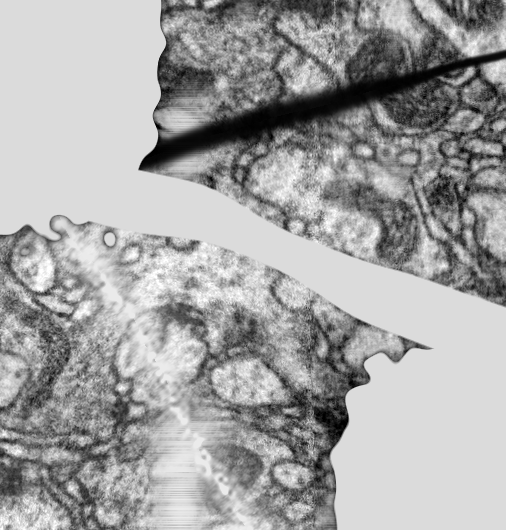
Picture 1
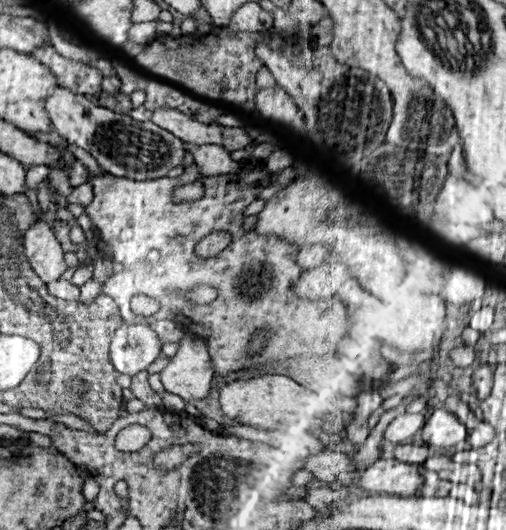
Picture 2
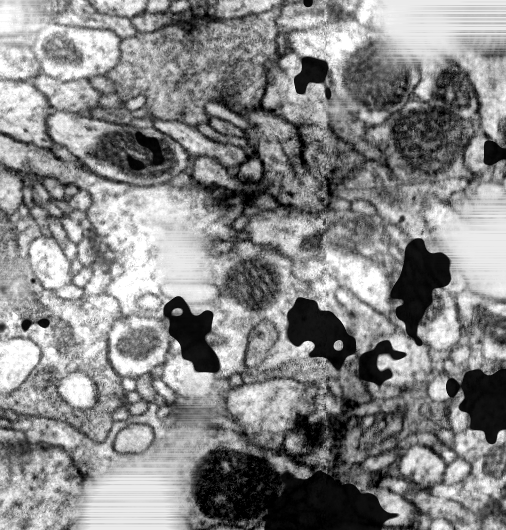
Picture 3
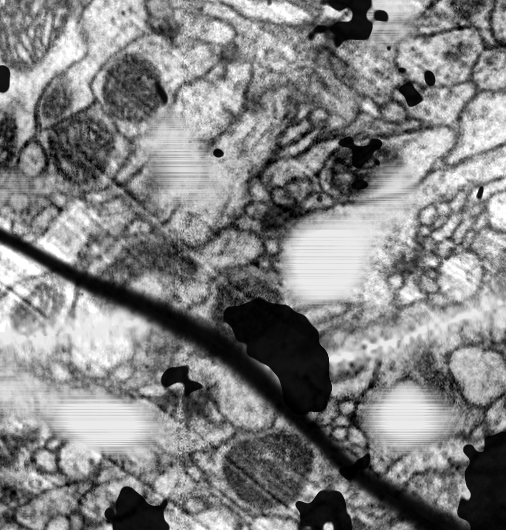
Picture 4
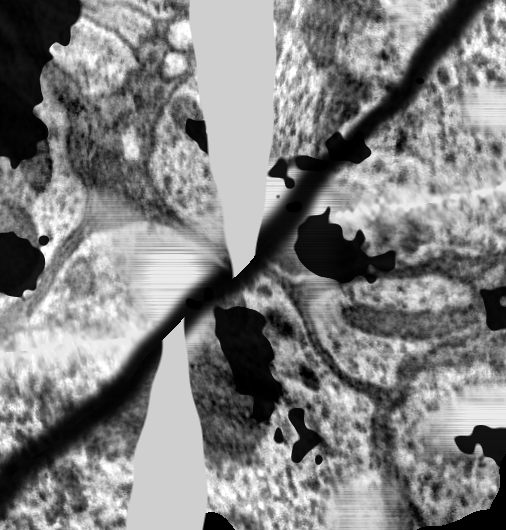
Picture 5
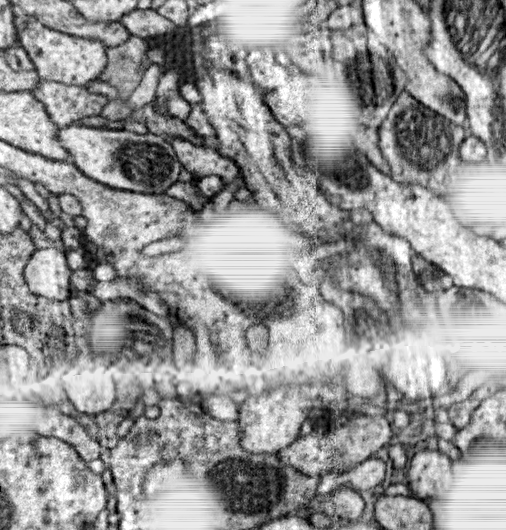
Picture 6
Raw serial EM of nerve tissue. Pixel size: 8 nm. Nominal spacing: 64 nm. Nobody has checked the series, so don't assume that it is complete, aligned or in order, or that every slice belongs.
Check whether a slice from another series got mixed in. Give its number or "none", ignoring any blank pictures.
5

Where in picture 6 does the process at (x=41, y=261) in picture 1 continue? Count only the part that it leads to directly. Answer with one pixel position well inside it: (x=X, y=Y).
(x=48, y=274)

